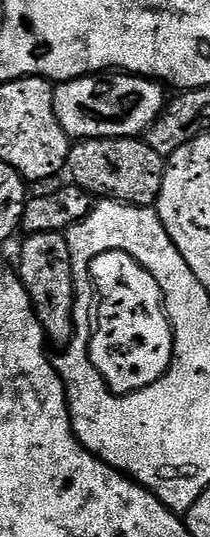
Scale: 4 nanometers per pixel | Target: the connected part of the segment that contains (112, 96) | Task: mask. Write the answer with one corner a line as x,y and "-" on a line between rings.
99,73
86,75
82,79
70,79
66,83
57,84
54,88
54,104
56,117
67,135
79,139
133,139
145,136
147,129
160,117
166,107
168,95
165,95
161,82
146,79
143,75
127,75
125,73

